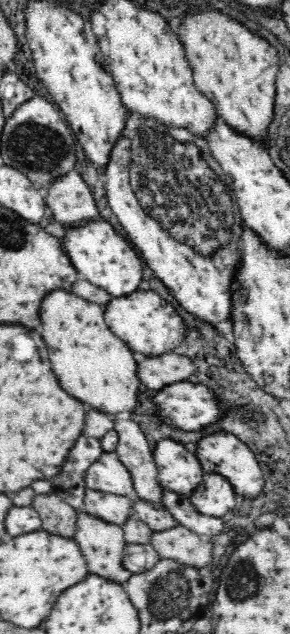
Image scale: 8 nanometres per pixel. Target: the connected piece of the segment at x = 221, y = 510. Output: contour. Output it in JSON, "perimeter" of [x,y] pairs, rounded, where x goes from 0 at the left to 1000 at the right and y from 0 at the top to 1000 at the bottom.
{"perimeter":[[[707,748],[652,782],[669,801],[724,815],[779,812],[814,793],[814,776],[793,760],[745,748]]]}

